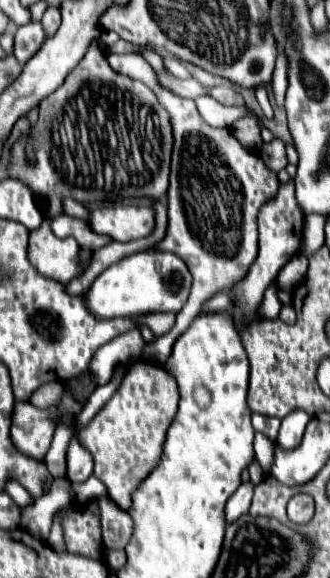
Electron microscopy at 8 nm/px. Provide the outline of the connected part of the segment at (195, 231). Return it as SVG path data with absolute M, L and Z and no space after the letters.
M108 53L108 63L114 71L140 79L158 97L160 105L170 113L174 149L168 189L168 229L156 251L170 251L180 255L192 271L194 283L188 303L176 313L174 327L144 345L142 359L164 365L178 335L194 321L206 303L218 291L230 289L240 281L258 255L258 211L268 199L278 193L278 173L268 169L258 153L244 147L230 129L210 127L198 113L192 99L184 99L158 83L158 75L142 55Z

